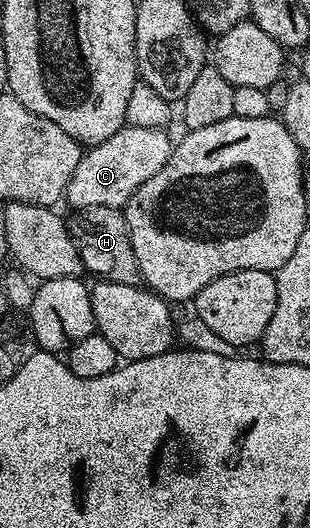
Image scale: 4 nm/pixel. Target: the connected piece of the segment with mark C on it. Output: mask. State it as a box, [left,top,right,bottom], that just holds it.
[65,124,173,211]

